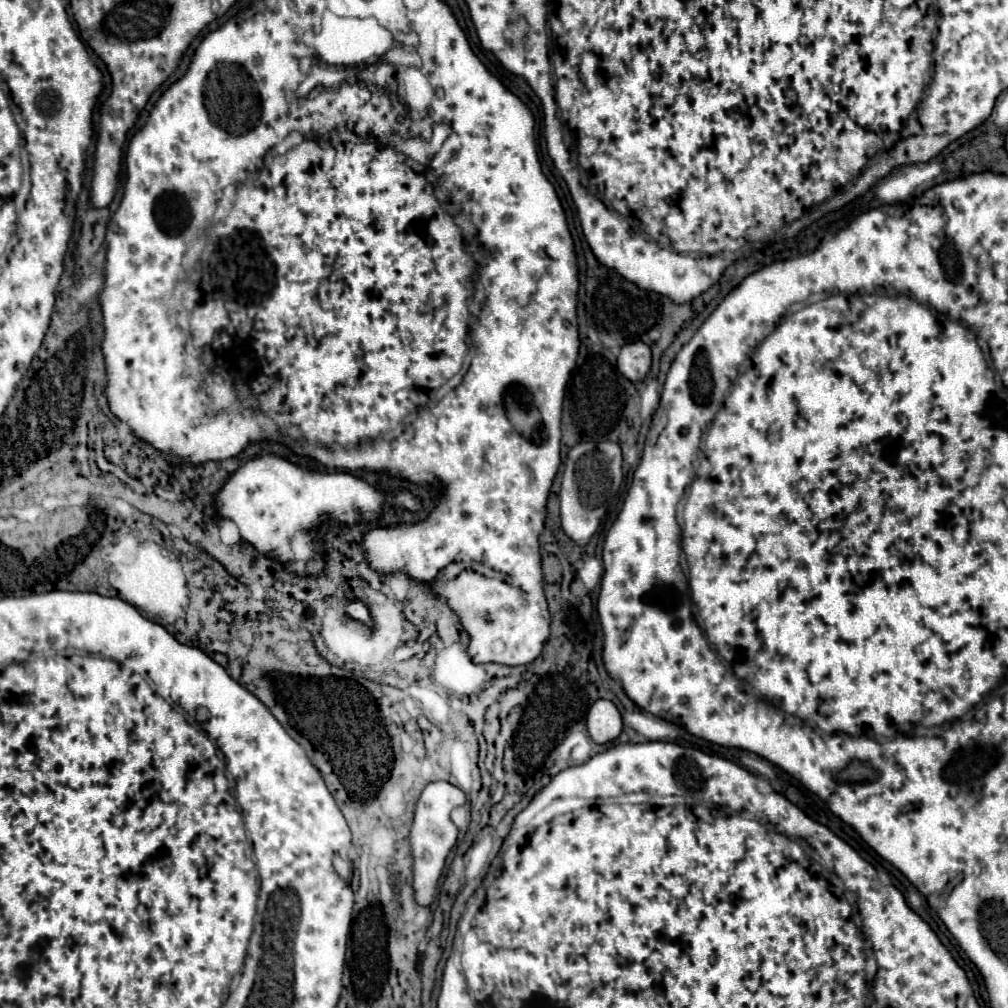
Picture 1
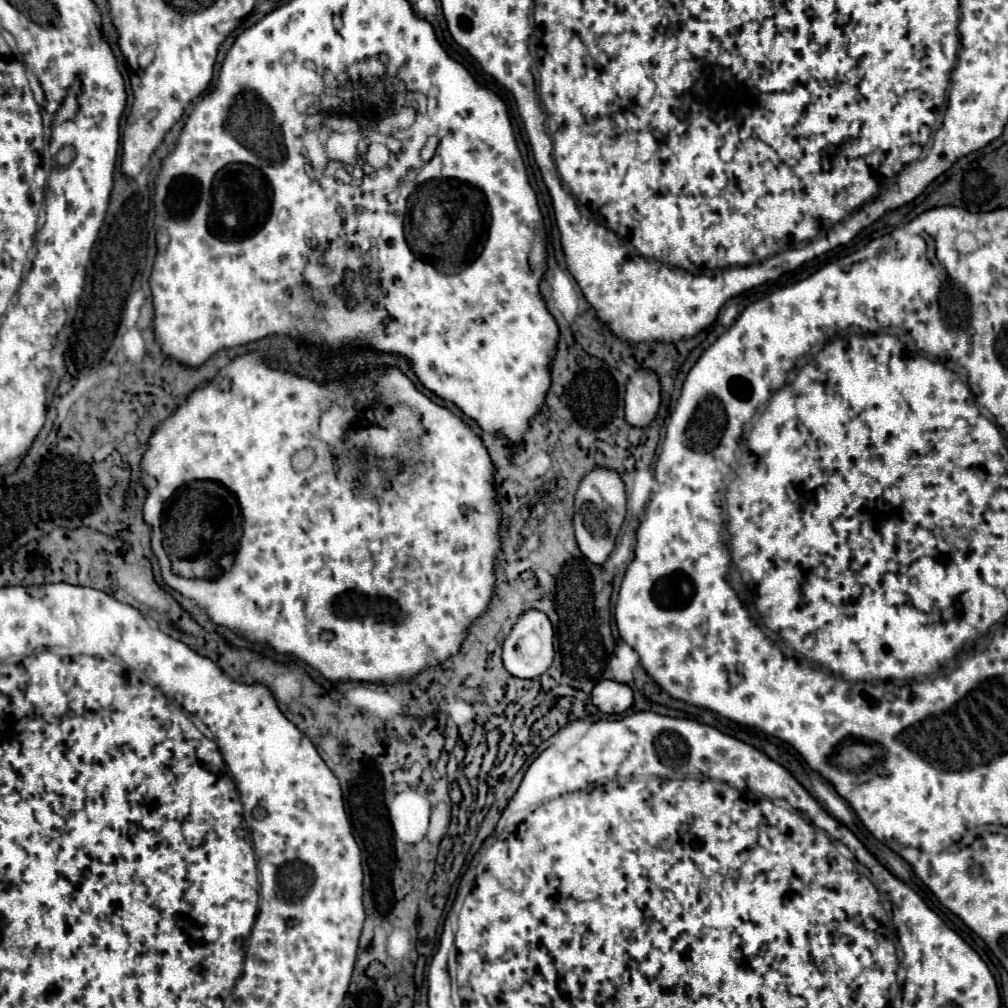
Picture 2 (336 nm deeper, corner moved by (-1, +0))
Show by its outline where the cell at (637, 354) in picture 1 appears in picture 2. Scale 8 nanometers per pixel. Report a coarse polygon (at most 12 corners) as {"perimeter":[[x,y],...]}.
{"perimeter":[[636,371],[626,385],[626,423],[648,427],[660,407],[658,377]]}

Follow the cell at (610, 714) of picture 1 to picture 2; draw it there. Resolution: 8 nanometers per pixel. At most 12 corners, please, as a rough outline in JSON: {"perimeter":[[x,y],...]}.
{"perimeter":[[600,681],[592,703],[602,713],[624,713],[634,701],[628,685]]}

